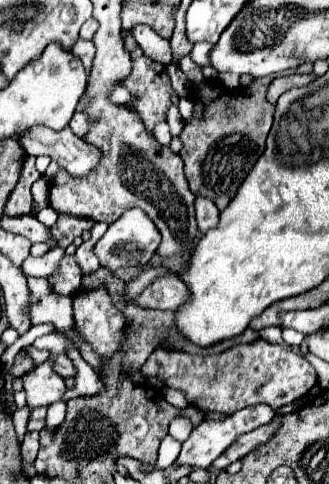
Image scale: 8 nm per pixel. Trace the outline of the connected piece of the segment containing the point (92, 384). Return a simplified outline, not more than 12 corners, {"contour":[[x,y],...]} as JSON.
{"contour":[[75,347],[67,357],[75,363],[77,385],[67,389],[63,401],[79,395],[107,391],[101,375],[93,371]]}

